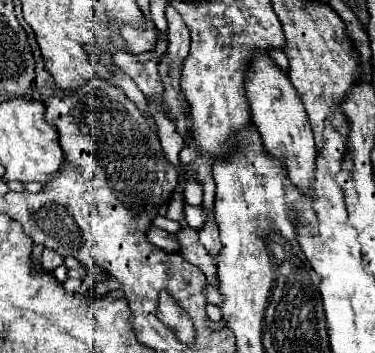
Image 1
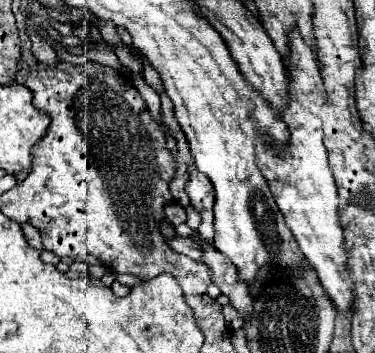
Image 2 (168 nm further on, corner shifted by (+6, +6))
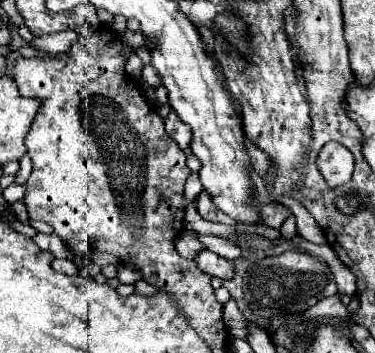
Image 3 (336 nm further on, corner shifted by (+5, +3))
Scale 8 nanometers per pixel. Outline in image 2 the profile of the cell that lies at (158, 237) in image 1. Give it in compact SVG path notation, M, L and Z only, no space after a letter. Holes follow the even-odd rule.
M176 236L176 238L172 238L168 244L170 244L170 248L172 248L174 252L184 254L184 256L188 256L188 258L192 258L192 260L200 262L200 244L196 244L194 240Z

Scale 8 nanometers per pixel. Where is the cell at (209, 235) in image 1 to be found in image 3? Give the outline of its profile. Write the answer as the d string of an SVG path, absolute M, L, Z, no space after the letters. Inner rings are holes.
M201 191L197 197L197 211L205 221L213 221L213 223L233 223L233 219L229 219L227 215L221 215L221 211L217 211L217 207L213 203L213 197L209 197L207 191Z

